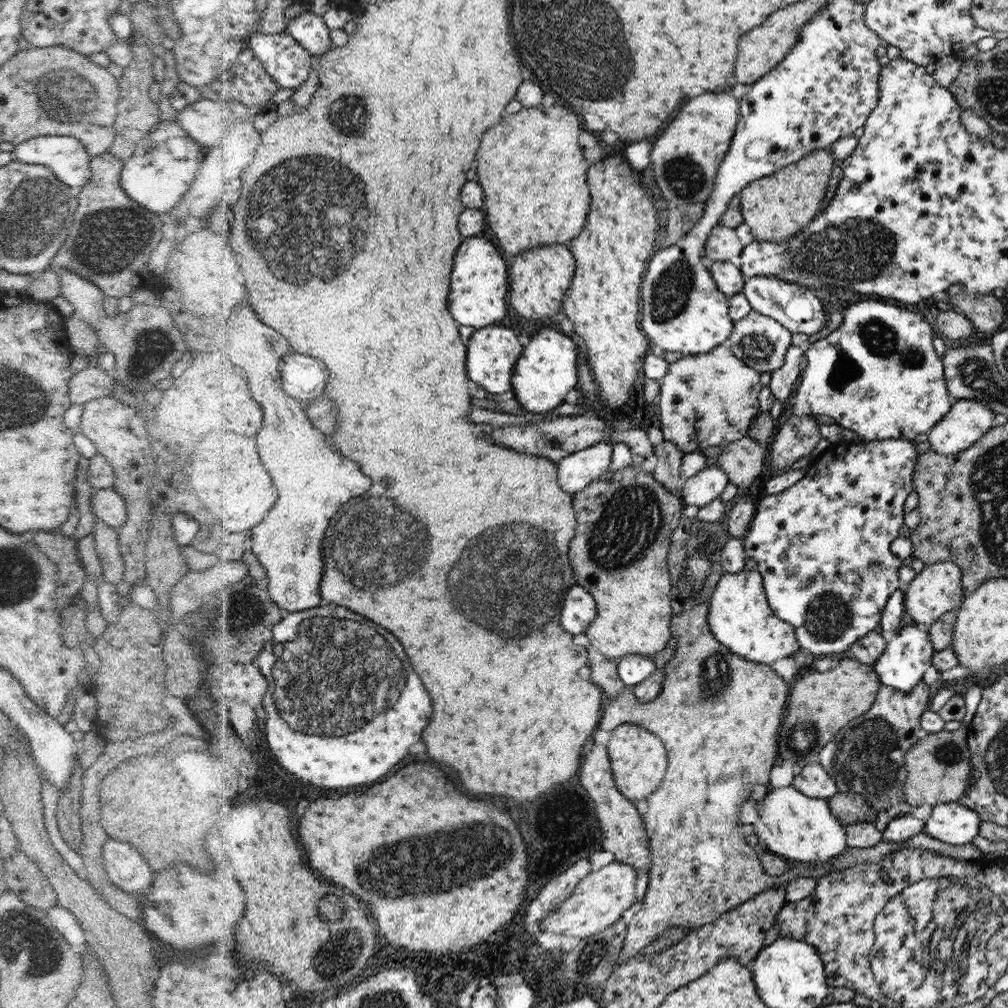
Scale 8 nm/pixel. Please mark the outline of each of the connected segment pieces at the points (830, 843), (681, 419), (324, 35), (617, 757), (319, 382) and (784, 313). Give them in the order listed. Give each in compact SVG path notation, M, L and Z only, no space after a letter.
M793 785L772 788L772 793L764 798L760 814L760 819L752 826L762 848L789 861L827 864L848 848L844 825L840 826L840 821L830 812L827 799L810 798Z
M723 345L707 353L684 355L670 363L668 374L660 383L655 402L660 408L663 440L674 443L684 454L748 437L750 425L760 412L760 371Z
M312 11L299 14L290 21L287 30L298 39L302 46L313 54L313 56L325 56L335 46L332 41L332 29L328 26L325 17L312 13Z
M622 724L612 731L607 750L615 785L626 798L634 802L647 799L660 786L667 771L667 753L658 735L645 727Z
M293 352L282 359L281 375L288 394L304 403L324 396L331 379L331 372L323 360Z
M750 277L742 292L751 304L751 310L773 318L792 334L803 332L811 336L820 332L828 320L822 301L812 293L812 290L796 283L788 283L776 277Z

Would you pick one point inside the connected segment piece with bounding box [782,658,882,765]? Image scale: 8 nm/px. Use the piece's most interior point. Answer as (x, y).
(822, 703)

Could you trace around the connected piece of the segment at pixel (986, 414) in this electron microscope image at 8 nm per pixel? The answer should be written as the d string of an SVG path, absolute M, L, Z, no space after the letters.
M960 399L942 422L928 432L931 449L941 455L951 455L966 450L992 429L995 414L986 403Z

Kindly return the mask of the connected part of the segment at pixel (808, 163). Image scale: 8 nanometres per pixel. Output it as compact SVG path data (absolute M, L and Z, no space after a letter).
M830 148L814 150L813 153L802 157L798 163L786 166L766 178L760 178L739 192L743 222L750 226L756 241L785 241L800 233L800 230L806 228L820 214L818 206L824 198L834 168L832 156Z

